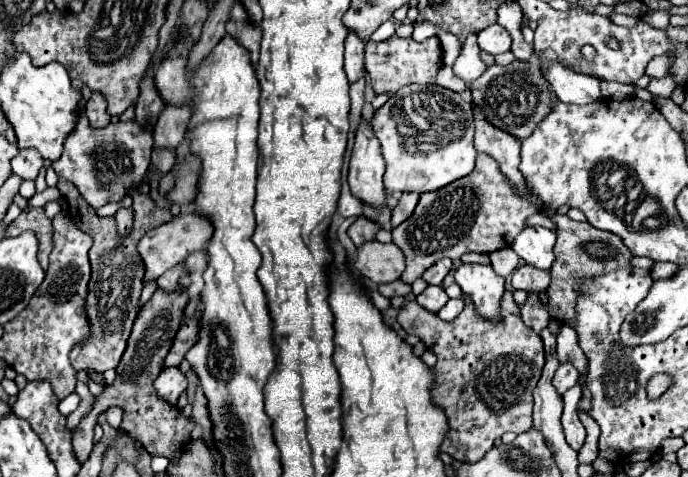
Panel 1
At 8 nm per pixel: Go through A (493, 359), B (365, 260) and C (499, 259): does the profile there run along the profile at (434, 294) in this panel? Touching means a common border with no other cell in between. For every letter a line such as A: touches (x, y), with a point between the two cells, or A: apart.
A: touches (424, 308)
B: apart
C: apart

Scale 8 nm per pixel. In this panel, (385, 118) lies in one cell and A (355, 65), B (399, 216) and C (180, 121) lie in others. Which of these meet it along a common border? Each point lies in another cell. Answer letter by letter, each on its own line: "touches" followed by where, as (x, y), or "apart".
A: apart
B: touches (411, 191)
C: apart

